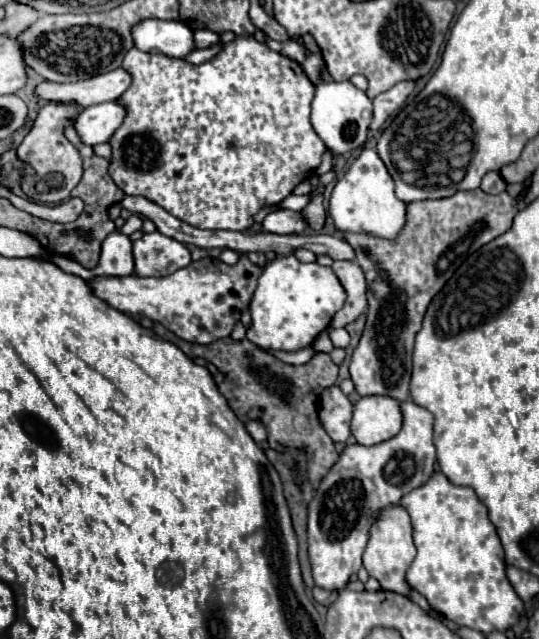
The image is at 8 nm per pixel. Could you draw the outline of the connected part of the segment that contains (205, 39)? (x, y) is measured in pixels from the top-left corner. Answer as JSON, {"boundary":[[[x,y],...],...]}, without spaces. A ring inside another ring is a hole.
{"boundary":[[[197,29],[195,31],[195,43],[197,43],[197,49],[205,49],[205,47],[211,47],[219,41],[219,33],[211,31],[211,29]]]}

